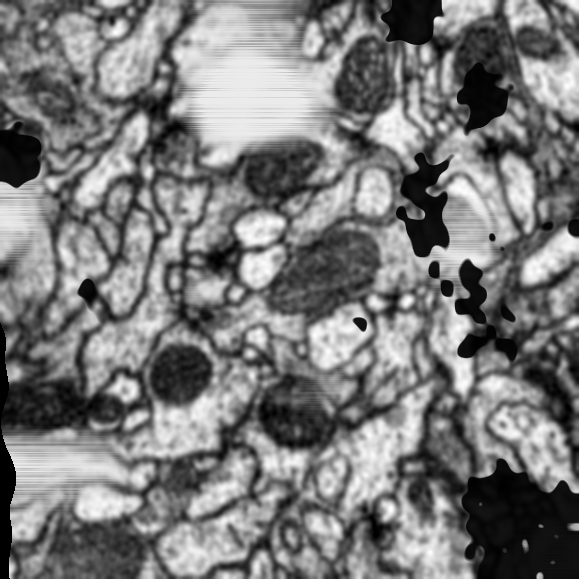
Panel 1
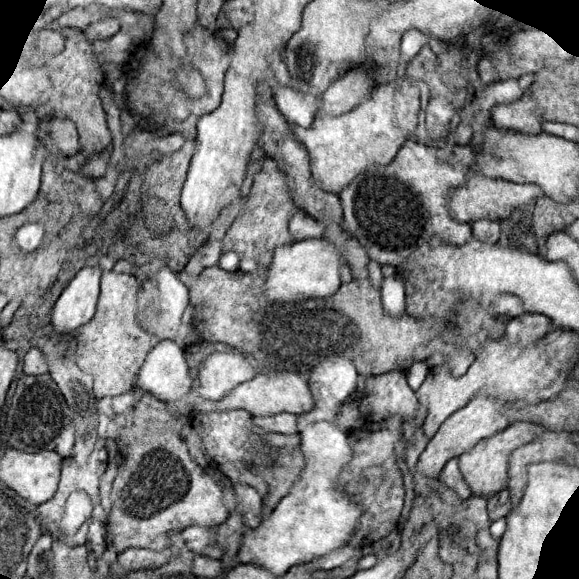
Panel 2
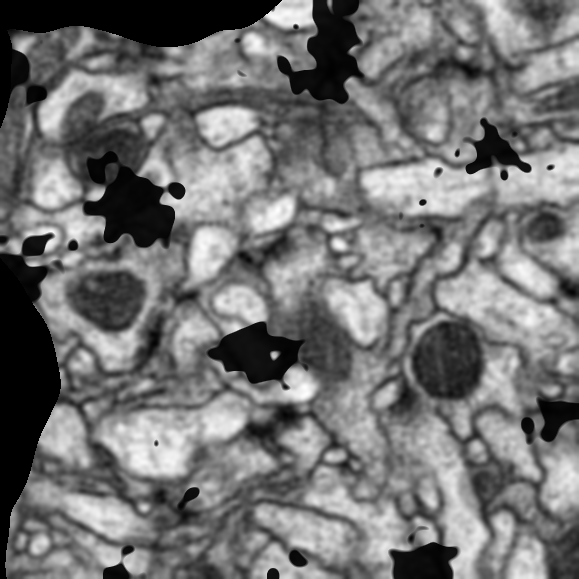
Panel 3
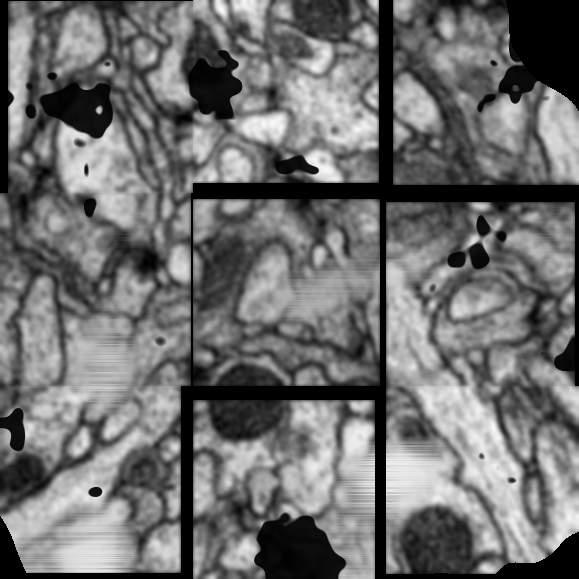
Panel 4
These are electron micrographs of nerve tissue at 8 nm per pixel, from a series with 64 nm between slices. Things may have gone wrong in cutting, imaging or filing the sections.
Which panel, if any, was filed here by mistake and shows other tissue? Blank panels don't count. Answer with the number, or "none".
none

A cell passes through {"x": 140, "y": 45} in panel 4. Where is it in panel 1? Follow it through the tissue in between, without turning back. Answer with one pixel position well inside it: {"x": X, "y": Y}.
{"x": 313, "y": 39}

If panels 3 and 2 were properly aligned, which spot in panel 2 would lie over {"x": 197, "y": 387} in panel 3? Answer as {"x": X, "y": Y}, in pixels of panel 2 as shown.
{"x": 284, "y": 456}

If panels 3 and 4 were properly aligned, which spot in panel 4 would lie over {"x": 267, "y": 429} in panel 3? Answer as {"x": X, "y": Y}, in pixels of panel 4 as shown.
{"x": 129, "y": 252}

